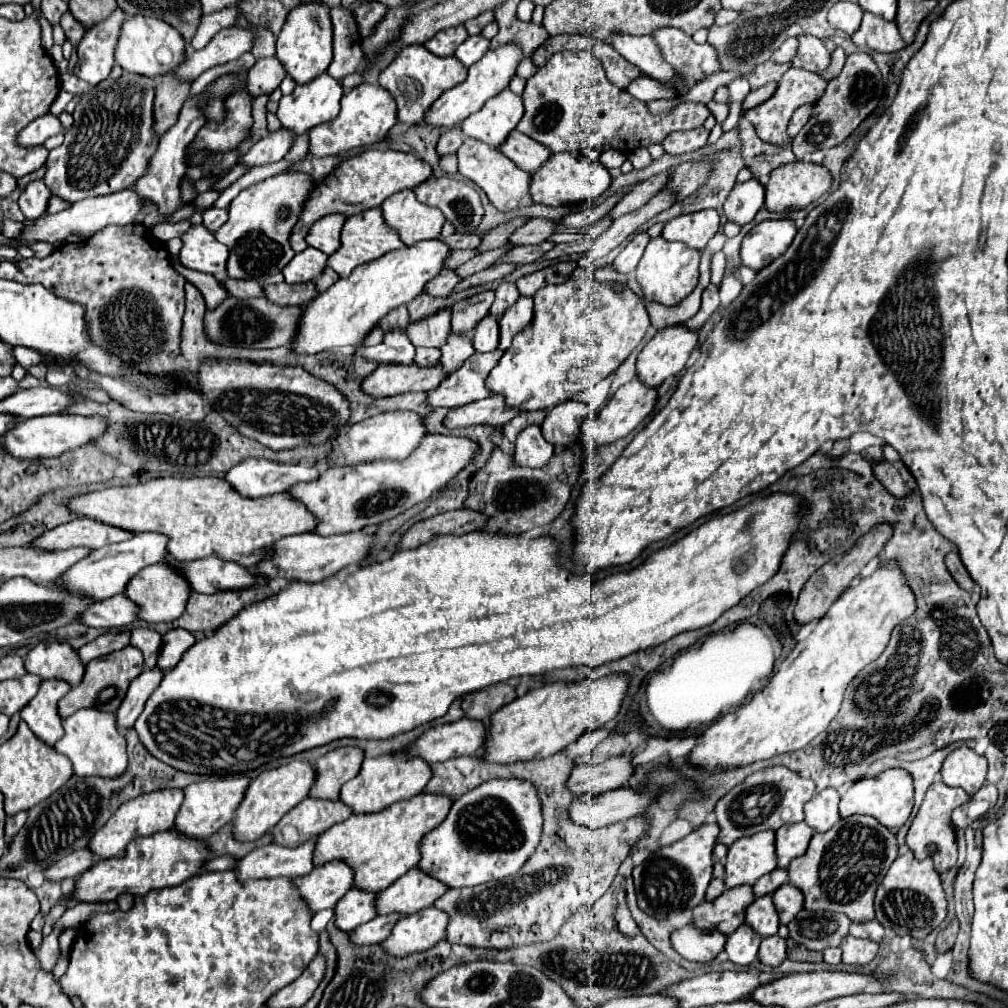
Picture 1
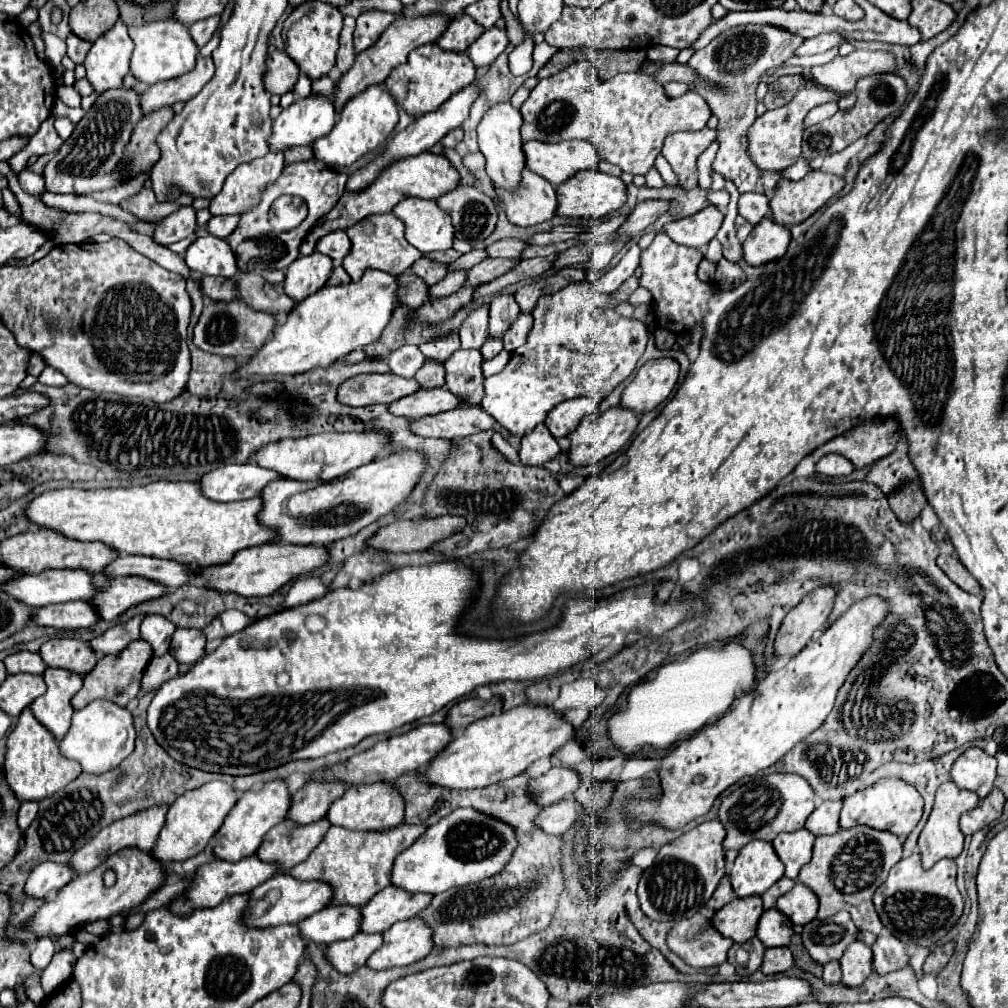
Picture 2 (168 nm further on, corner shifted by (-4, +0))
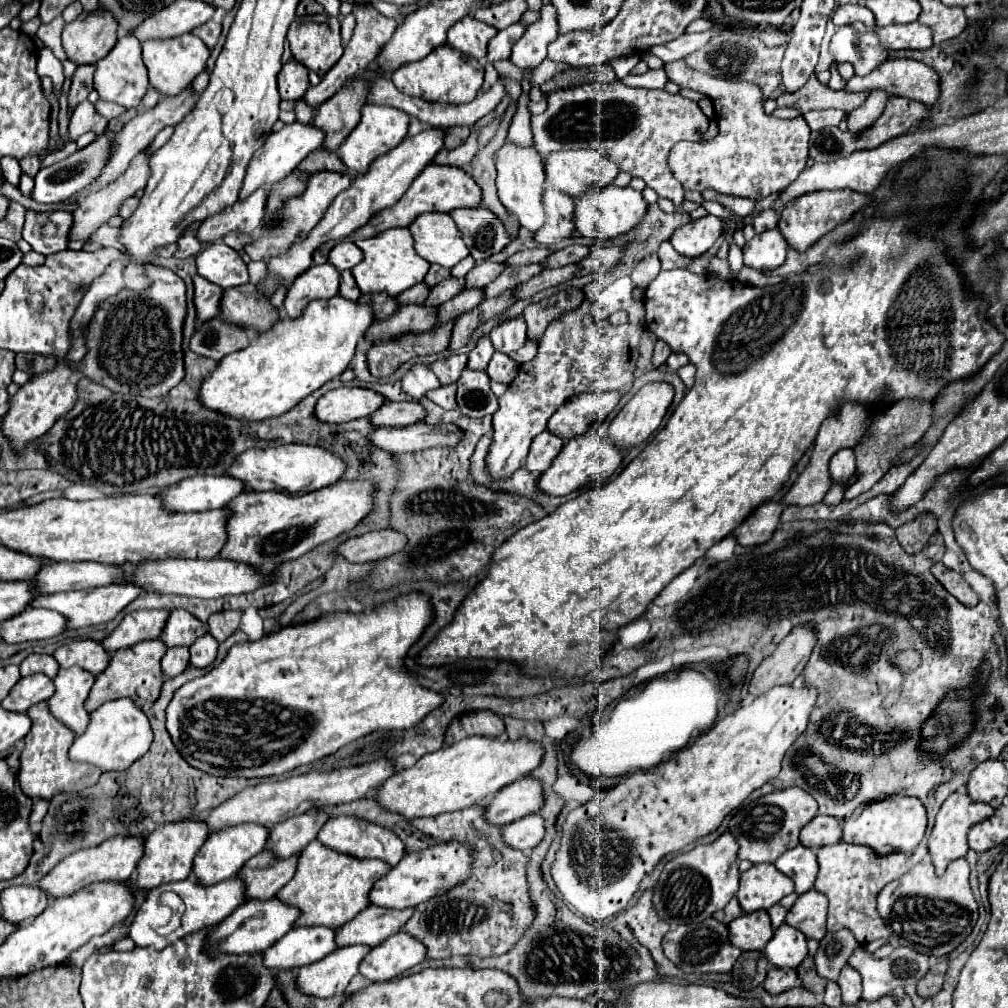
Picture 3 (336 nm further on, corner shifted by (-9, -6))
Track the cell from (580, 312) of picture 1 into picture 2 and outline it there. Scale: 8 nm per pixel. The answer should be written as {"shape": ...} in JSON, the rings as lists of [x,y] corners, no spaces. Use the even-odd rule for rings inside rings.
{"shape":[[[578,282],[566,286],[556,294],[546,294],[540,298],[536,310],[532,312],[534,326],[528,334],[528,340],[520,350],[512,352],[506,368],[484,380],[486,396],[482,400],[482,408],[510,434],[524,436],[534,430],[540,422],[544,422],[546,414],[564,400],[588,396],[596,400],[604,400],[620,382],[624,382],[636,368],[636,362],[642,356],[642,350],[648,342],[646,326],[640,320],[628,320],[616,314],[614,310],[596,308],[590,300],[586,300],[586,282]]]}

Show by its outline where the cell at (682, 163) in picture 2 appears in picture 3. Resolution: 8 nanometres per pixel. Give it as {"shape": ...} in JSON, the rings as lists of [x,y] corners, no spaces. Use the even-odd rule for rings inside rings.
{"shape":[[[677,60],[673,64],[665,64],[667,76],[671,82],[679,84],[681,88],[691,88],[707,94],[713,100],[713,108],[717,114],[717,124],[719,124],[719,134],[713,140],[699,140],[699,142],[677,142],[671,152],[669,152],[669,170],[673,176],[683,184],[685,192],[703,192],[705,188],[713,188],[723,194],[737,194],[737,196],[747,196],[747,198],[765,198],[771,192],[785,190],[805,168],[807,164],[807,144],[809,144],[809,134],[811,128],[805,122],[805,118],[791,118],[791,120],[779,120],[773,116],[767,116],[763,112],[763,98],[761,90],[757,84],[751,82],[727,82],[703,72],[695,72],[687,68],[685,62]]]}

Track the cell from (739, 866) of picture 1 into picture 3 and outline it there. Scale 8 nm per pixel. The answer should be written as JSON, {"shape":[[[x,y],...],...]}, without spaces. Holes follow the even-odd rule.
{"shape":[[[753,864],[741,874],[737,900],[745,912],[755,912],[759,908],[771,908],[791,892],[793,880],[783,872],[777,872],[775,864]]]}

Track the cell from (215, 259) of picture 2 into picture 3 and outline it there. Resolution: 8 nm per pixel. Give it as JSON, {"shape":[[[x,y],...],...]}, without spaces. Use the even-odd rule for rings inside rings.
{"shape":[[[213,242],[199,252],[197,272],[221,288],[233,288],[249,282],[247,264],[223,242]]]}

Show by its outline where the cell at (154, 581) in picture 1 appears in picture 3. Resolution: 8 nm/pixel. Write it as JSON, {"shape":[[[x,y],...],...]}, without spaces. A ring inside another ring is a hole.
{"shape":[[[111,584],[111,586],[99,586],[99,588],[89,588],[89,590],[79,590],[79,592],[59,592],[59,594],[41,596],[31,606],[57,610],[67,618],[67,628],[83,628],[83,626],[111,622],[129,602],[133,602],[135,598],[139,598],[143,594],[145,594],[145,590],[137,588],[135,584]]]}

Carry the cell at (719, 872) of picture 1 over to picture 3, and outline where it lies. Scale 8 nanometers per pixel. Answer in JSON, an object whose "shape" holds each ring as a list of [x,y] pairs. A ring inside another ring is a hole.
{"shape":[[[731,898],[729,900],[729,904],[721,910],[721,912],[715,912],[713,916],[717,918],[717,920],[721,920],[723,924],[729,924],[731,920],[735,920],[737,916],[741,916],[743,914],[743,910],[741,910],[741,906],[739,906],[739,902],[735,900],[735,898]]]}

